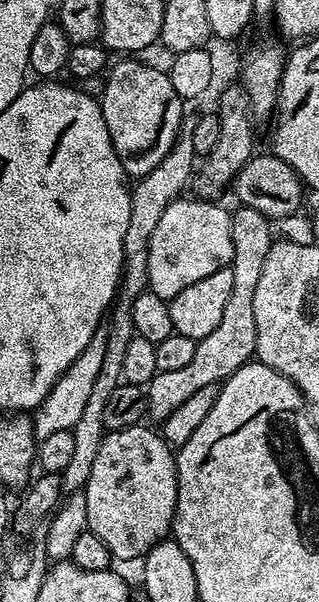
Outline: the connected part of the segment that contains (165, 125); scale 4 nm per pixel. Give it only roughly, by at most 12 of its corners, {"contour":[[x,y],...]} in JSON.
{"contour":[[118,60],[99,95],[126,177],[151,174],[181,132],[164,67]]}

